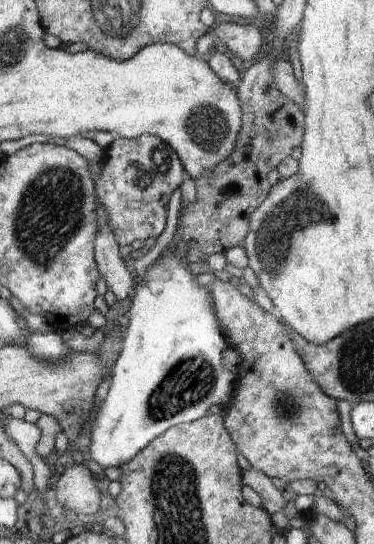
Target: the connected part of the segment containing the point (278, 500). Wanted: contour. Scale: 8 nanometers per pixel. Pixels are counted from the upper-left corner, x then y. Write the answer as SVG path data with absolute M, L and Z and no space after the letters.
M251 468L242 472L242 483L245 488L253 489L259 495L264 510L271 516L275 513L283 513L286 502L281 495L281 486L274 479Z

